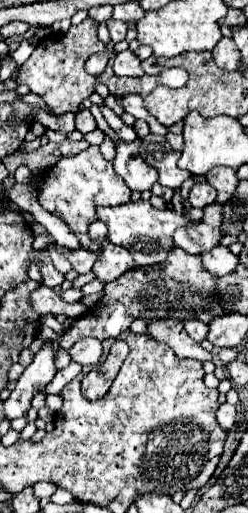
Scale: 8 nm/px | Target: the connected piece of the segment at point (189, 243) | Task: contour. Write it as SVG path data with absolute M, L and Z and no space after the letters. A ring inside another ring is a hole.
M214 202L206 208L202 208L204 216L200 222L196 222L194 226L186 226L182 228L182 236L174 236L174 246L186 250L188 254L202 254L210 248L214 248L218 244L218 240L222 238L220 232L220 224L222 224L222 212L220 212L220 204Z

